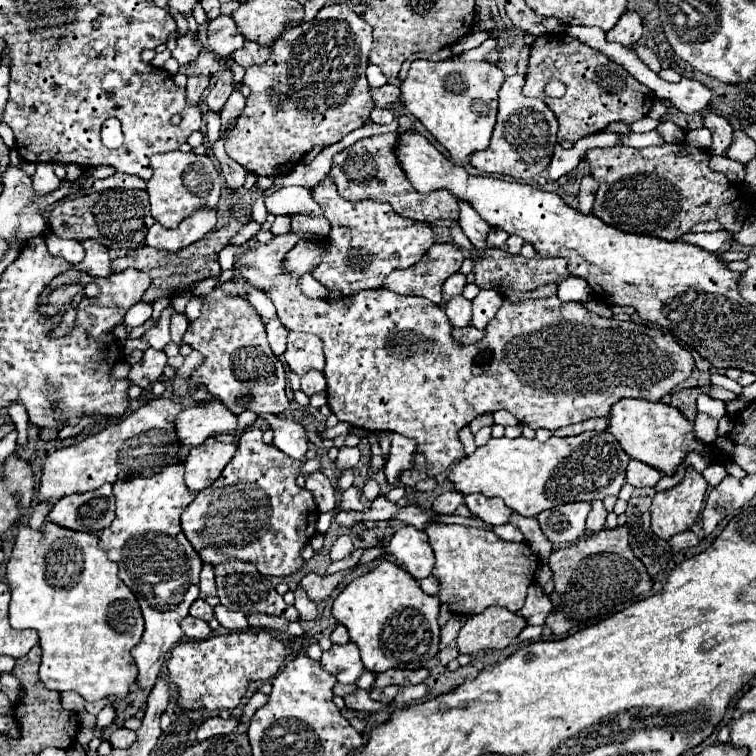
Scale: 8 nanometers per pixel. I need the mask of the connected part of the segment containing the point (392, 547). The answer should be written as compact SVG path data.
M402 526L396 530L386 552L392 554L416 580L426 578L434 568L434 552L428 544L428 536L414 526Z

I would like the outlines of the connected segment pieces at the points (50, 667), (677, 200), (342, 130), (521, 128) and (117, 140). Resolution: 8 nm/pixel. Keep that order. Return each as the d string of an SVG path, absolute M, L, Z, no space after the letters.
M48 522L44 530L32 530L28 524L22 524L12 556L6 564L6 580L12 592L10 624L14 628L34 628L38 632L42 648L40 680L48 690L72 690L88 702L106 696L124 698L130 692L130 684L138 674L130 650L138 644L144 632L144 620L136 596L118 578L118 564L108 560L98 544L100 538L96 534L76 532L54 522Z
M686 142L678 144L662 144L652 148L628 148L628 146L614 146L614 148L594 148L586 152L586 160L590 164L590 174L598 180L600 188L596 192L592 214L598 216L602 222L634 234L656 236L662 240L678 240L694 224L716 220L728 232L740 232L742 222L736 220L736 210L740 206L740 192L736 184L730 184L724 174L714 172L708 168L710 152L688 146Z
M328 4L314 20L286 30L274 42L272 54L262 66L246 68L242 84L250 88L250 96L236 120L236 128L228 136L226 154L258 176L282 176L288 174L312 146L324 148L336 144L348 132L360 128L374 108L366 82L370 50L372 28L346 4Z
M514 74L504 80L498 96L498 122L486 150L470 154L470 164L486 174L508 174L518 180L532 180L552 160L556 146L558 120L554 112L538 98L526 98L522 94L524 76Z
M108 118L102 124L102 144L110 150L116 150L122 144L122 130L116 118Z

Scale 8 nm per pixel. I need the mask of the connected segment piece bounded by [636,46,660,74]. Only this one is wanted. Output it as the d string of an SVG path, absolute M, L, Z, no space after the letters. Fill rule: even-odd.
M636 46L636 54L638 54L638 58L640 58L650 70L654 70L656 74L660 72L660 62L658 62L656 54L654 54L648 46Z

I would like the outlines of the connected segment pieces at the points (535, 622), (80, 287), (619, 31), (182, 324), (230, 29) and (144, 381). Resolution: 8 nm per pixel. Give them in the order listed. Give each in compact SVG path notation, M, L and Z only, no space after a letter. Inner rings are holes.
M532 584L528 588L526 604L522 606L522 610L518 610L518 614L526 618L528 626L544 626L544 620L550 610L552 610L550 598L544 594L544 590L538 584Z
M72 282L72 284L62 284L58 288L54 288L48 296L48 306L54 306L54 308L62 308L66 306L68 302L72 302L72 298L76 294L82 294L84 292L84 284L80 282Z
M624 12L616 26L608 30L608 40L610 42L620 42L622 46L632 46L640 40L642 36L642 20L636 12Z
M174 312L172 314L172 322L170 322L170 332L172 332L172 342L176 342L178 346L182 344L182 336L186 334L186 328L188 328L188 320L184 314L180 312Z
M218 16L214 20L210 20L208 24L208 48L222 56L228 58L234 50L242 48L244 44L244 36L238 32L236 22L230 16Z
M146 350L142 360L130 368L128 380L132 386L148 388L154 380L158 380L162 376L162 370L166 364L168 364L168 356L164 352Z

